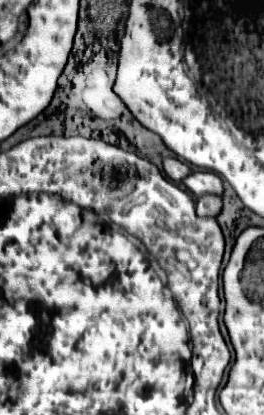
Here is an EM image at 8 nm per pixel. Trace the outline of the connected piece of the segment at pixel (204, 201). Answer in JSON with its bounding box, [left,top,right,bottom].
[196,196,222,218]

